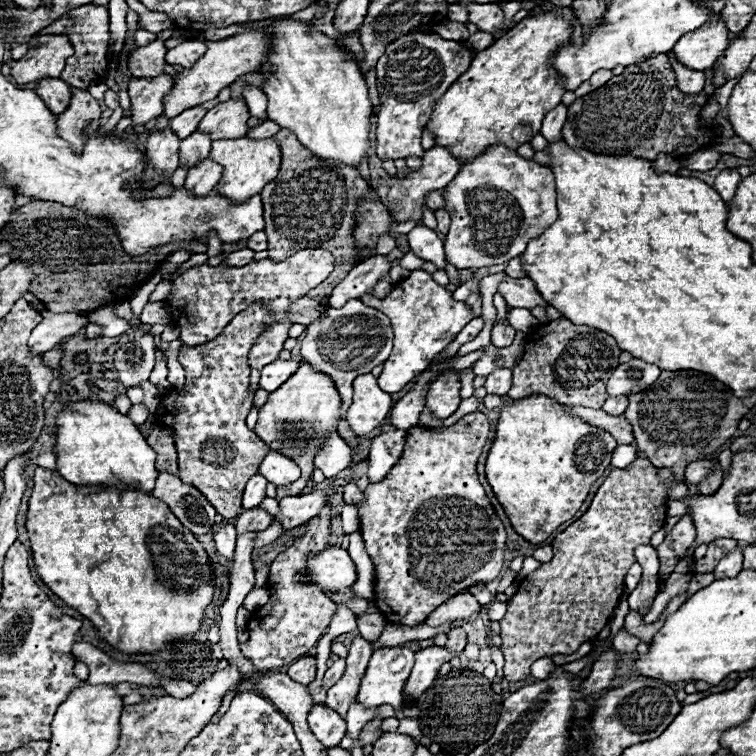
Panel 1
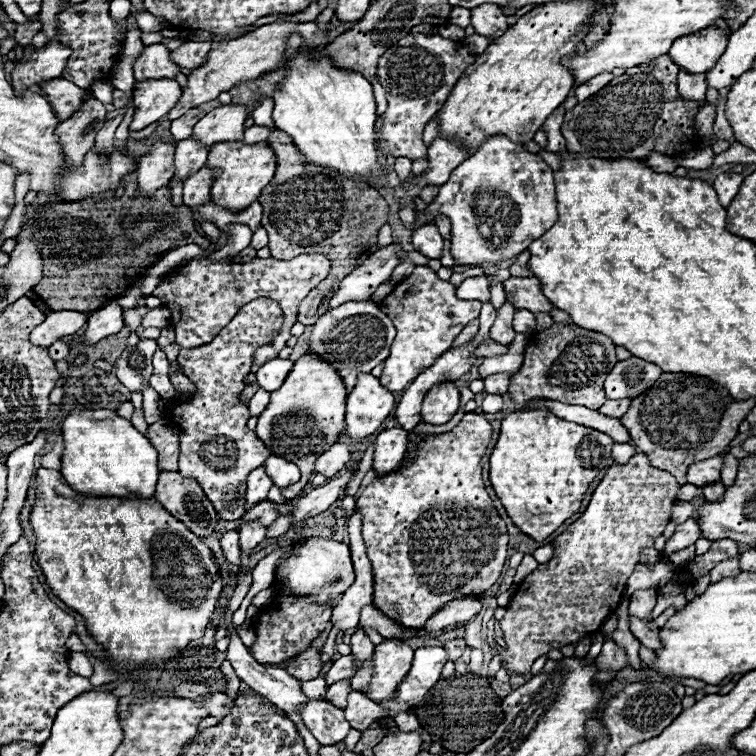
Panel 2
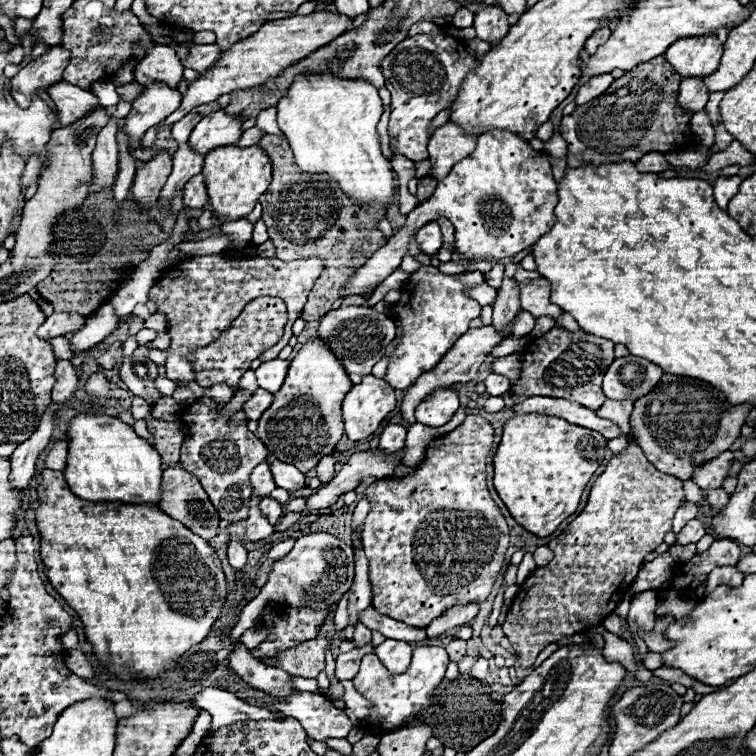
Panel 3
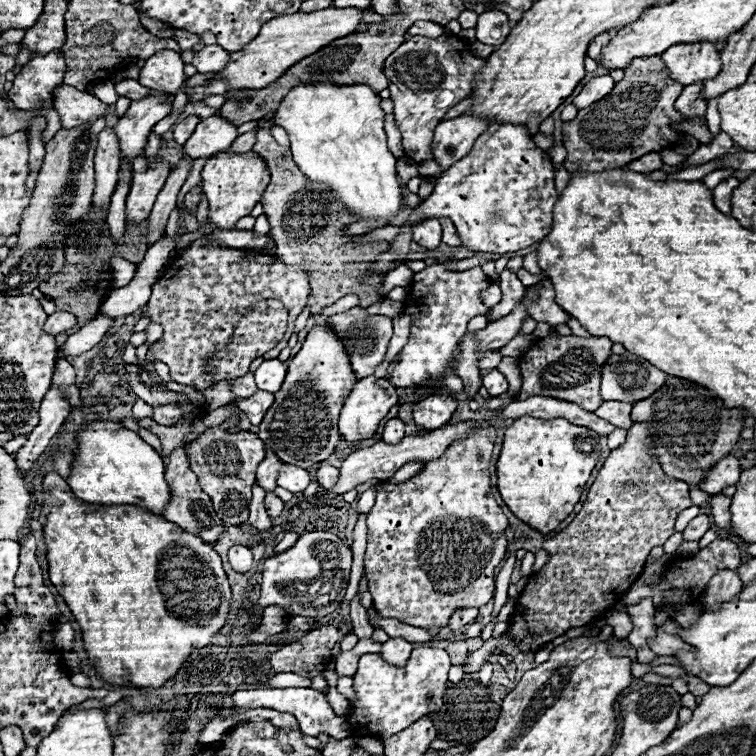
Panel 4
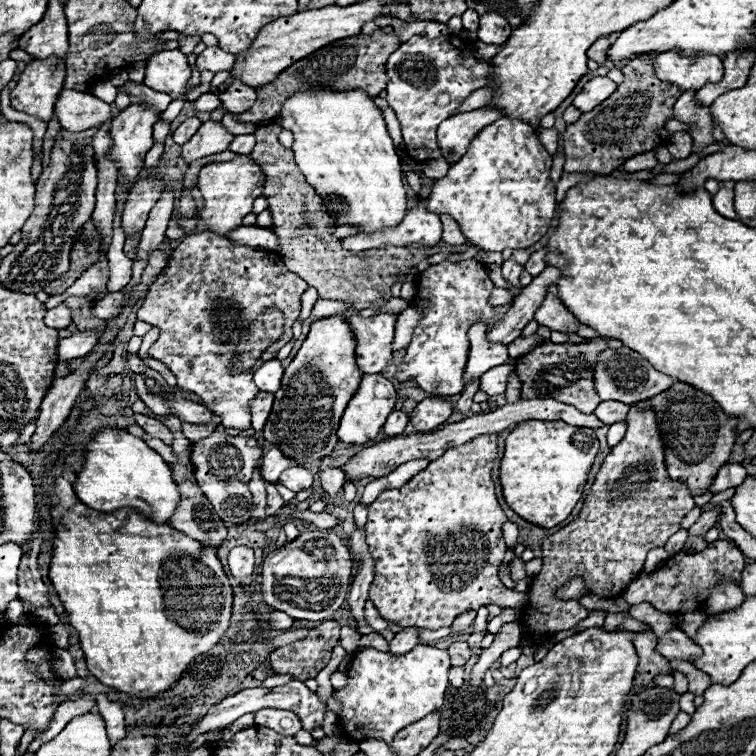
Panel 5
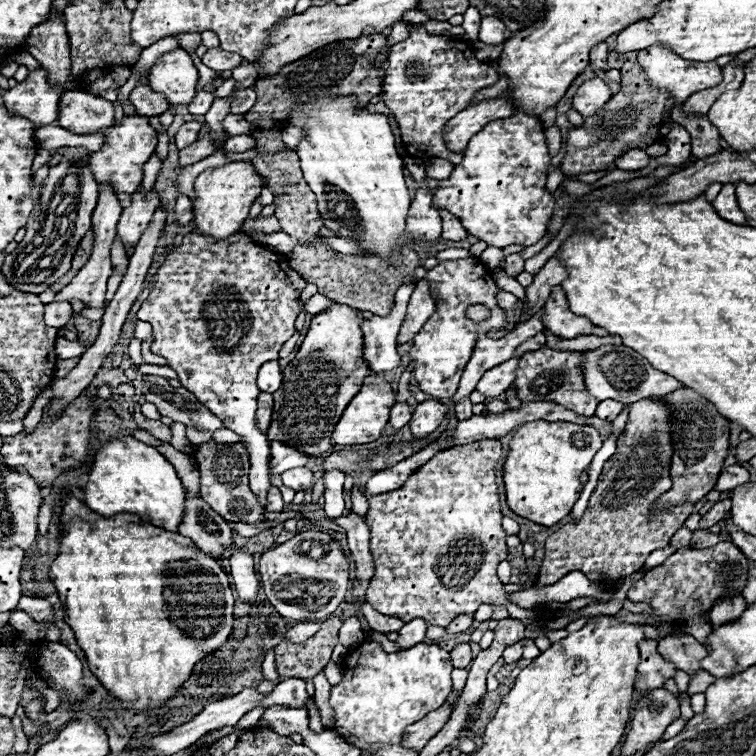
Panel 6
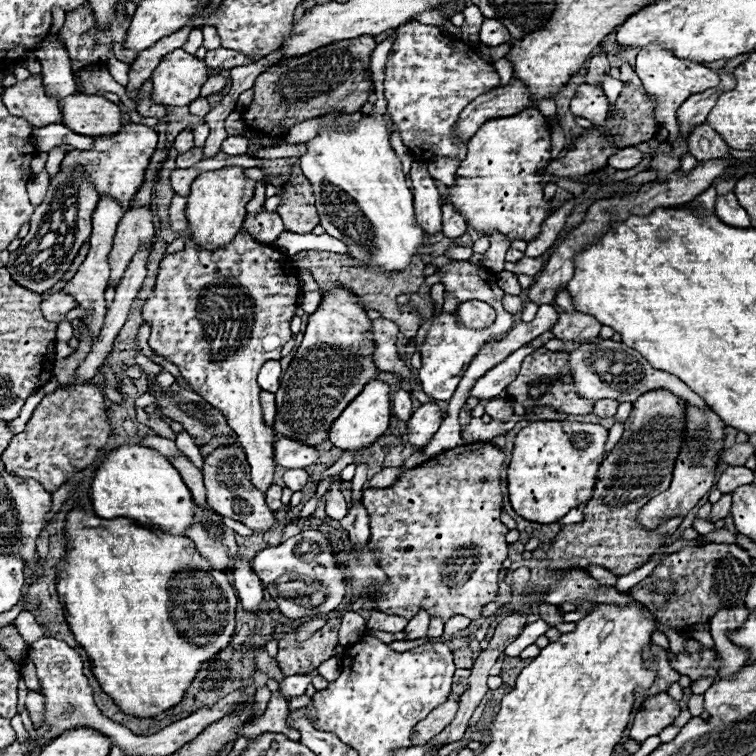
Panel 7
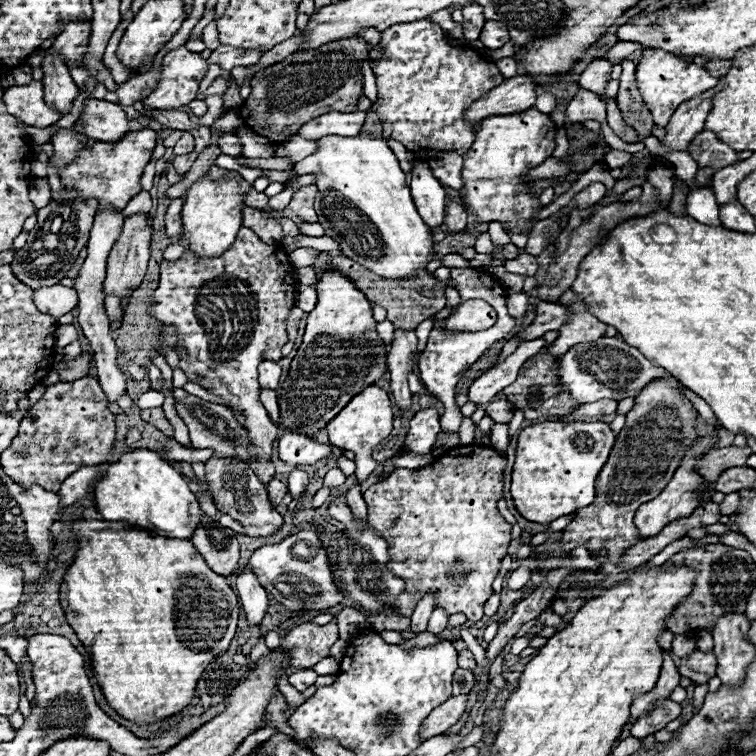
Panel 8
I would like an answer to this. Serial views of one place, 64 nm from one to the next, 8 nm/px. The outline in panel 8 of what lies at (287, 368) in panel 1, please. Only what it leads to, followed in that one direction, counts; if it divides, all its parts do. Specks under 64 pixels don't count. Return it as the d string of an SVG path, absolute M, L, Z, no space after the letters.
M264 360L258 366L258 380L260 380L260 388L276 390L280 380L280 366L274 360Z

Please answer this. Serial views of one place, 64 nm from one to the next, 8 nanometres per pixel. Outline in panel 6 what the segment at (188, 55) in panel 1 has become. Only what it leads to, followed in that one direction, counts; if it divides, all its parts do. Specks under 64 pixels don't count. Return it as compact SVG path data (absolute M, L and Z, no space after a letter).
M210 48L200 60L202 60L202 64L206 64L208 68L212 68L216 72L224 72L224 70L232 70L232 68L240 66L242 56L234 54L234 52L224 52L222 48Z

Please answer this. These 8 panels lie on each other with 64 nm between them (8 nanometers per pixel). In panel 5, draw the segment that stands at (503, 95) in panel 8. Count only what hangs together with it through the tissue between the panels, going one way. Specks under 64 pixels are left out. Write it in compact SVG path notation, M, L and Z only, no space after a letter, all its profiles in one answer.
M478 108L472 112L464 112L464 114L456 114L446 118L440 126L438 126L438 148L442 158L448 164L458 162L472 138L476 134L480 134L480 130L484 130L484 126L490 126L492 122L500 120L504 114L496 108Z

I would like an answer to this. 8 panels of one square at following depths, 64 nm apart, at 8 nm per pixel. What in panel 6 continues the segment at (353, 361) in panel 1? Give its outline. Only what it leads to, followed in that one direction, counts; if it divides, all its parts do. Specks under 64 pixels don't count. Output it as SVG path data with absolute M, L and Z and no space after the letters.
M404 284L396 291L396 306L388 316L372 316L360 324L364 334L364 362L376 374L400 368L396 336L414 288L414 284Z

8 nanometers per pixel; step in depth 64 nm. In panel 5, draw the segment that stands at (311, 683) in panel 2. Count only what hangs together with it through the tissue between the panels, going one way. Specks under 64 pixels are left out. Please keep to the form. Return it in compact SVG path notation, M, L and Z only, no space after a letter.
M274 674L273 676L268 676L262 683L262 686L264 688L274 688L284 685L293 679L294 677L290 674Z

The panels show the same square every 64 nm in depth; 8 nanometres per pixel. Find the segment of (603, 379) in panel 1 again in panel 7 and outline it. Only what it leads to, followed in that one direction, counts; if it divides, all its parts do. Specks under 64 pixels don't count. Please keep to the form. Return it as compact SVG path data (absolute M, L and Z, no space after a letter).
M538 348L524 358L520 374L512 382L512 386L508 386L506 394L510 400L520 402L524 408L532 408L532 404L554 406L556 410L564 410L566 414L592 414L594 408L594 402L588 402L576 392L568 352L550 352L546 348Z

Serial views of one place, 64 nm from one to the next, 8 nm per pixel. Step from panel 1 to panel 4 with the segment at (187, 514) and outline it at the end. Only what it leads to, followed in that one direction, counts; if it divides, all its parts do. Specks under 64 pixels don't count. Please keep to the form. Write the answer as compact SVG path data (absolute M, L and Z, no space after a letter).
M184 446L176 448L174 454L170 456L170 462L166 466L166 482L170 486L170 502L168 502L168 508L164 510L164 518L170 520L170 522L176 522L186 532L190 532L194 536L200 536L208 544L216 542L220 532L222 532L220 518L216 516L208 494L204 494L204 490L200 488L196 474L192 474L192 470L188 466L188 460L186 460Z

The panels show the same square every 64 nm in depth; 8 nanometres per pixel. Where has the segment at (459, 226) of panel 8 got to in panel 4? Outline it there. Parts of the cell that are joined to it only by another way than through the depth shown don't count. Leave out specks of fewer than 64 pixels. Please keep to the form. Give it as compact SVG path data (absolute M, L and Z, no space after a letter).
M444 218L444 220L440 220L440 224L442 224L442 242L448 246L460 246L460 240L458 240L458 234L456 234L452 220Z

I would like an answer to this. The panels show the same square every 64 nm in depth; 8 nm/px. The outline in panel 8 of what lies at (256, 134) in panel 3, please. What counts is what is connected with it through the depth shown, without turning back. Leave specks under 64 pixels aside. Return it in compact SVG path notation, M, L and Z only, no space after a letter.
M222 134L218 140L218 146L220 146L222 154L228 154L228 156L240 156L242 154L242 142L234 134Z

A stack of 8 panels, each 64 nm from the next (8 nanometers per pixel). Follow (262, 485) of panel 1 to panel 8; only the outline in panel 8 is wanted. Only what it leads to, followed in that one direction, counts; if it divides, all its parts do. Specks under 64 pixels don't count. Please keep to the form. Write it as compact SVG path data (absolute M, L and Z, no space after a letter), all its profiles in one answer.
M286 432L278 440L278 456L282 462L290 466L304 466L304 464L316 464L318 460L326 458L334 446L318 444L314 438L300 436L296 432Z

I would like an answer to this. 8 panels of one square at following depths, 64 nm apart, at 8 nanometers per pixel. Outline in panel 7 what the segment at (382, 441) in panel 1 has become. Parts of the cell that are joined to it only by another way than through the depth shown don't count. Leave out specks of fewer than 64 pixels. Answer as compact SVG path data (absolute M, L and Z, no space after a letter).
M398 378L398 384L396 384L396 394L394 394L394 400L392 400L392 408L394 408L394 416L400 422L408 422L410 420L412 402L410 402L410 394L400 388L400 378Z

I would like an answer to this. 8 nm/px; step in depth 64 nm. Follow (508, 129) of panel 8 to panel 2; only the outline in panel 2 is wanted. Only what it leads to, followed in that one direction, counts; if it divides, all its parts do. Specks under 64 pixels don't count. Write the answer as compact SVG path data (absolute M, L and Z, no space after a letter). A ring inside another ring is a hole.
M506 136L488 138L470 158L466 158L450 176L450 180L440 186L440 192L432 204L428 204L426 214L416 214L416 226L434 220L436 214L446 214L452 222L450 254L456 266L482 266L510 260L524 252L536 238L554 226L558 220L556 212L556 190L552 168L536 154L524 152L520 144L510 142ZM394 242L392 246L386 246L384 250L370 254L368 260L364 260L356 270L352 270L352 274L348 274L340 282L338 290L330 300L330 308L342 306L344 302L350 302L350 300L368 300L374 294L374 290L382 282L386 282L392 270L400 264L400 258L396 256L400 248L402 246Z

